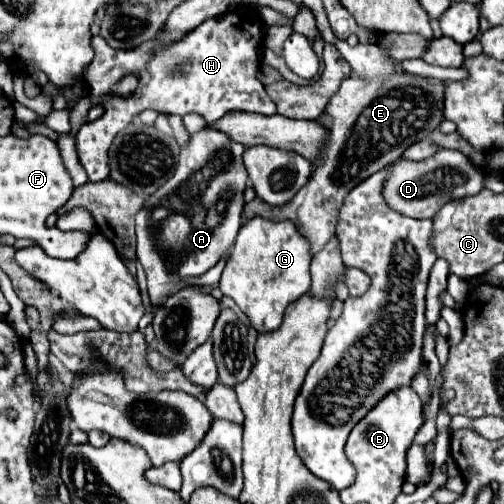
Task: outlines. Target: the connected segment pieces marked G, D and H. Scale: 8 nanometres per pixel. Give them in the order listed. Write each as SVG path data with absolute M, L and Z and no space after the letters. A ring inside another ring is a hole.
M253 218L239 230L219 288L223 296L235 300L259 334L273 332L281 326L285 308L311 288L309 264L309 244L297 232L293 222L269 222L265 218Z
M445 148L419 162L399 158L389 168L391 172L387 176L387 184L383 184L383 198L393 210L409 218L431 218L443 204L455 198L479 194L487 178L487 174L481 168L477 168L463 152Z
M243 6L239 8L239 12L229 12L211 20L205 20L203 24L199 24L195 30L191 30L181 42L175 42L167 48L157 48L155 40L145 42L143 46L135 48L135 50L115 50L109 48L109 44L101 38L95 36L93 38L93 48L95 48L95 58L91 62L91 66L87 68L87 76L85 76L85 84L89 86L89 94L93 96L105 96L107 100L103 102L105 106L105 114L89 124L83 124L79 128L79 132L75 134L77 140L77 154L79 160L89 176L91 182L101 182L105 178L109 178L109 164L107 164L107 152L109 146L115 138L117 132L121 132L123 128L127 128L127 124L143 110L153 108L157 112L163 114L199 114L207 124L211 124L213 120L223 118L223 114L227 112L253 112L253 114L263 114L263 116L273 116L275 114L275 104L273 100L265 94L263 84L257 80L257 68L259 68L259 46L263 40L263 22L257 16L257 10L253 6ZM125 74L139 74L141 82L139 88L129 94L129 96L111 96L109 90L111 86L121 80Z

